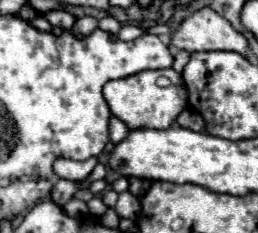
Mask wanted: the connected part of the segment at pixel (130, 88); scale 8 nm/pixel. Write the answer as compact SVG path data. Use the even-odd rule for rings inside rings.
M166 68L166 70L144 70L144 72L138 72L134 76L128 76L128 78L110 80L104 86L104 98L106 98L112 114L118 116L120 120L124 120L128 124L128 128L156 128L156 130L168 128L170 124L174 124L176 116L188 104L184 80L172 68ZM158 76L168 76L172 84L168 88L160 88L156 84Z

